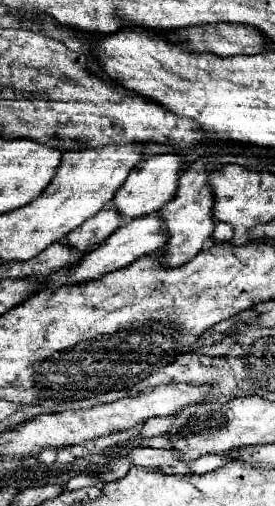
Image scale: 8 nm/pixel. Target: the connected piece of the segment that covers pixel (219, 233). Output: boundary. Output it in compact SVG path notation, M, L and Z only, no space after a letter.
M217 223L213 231L213 243L229 243L233 237L233 227L225 223Z

